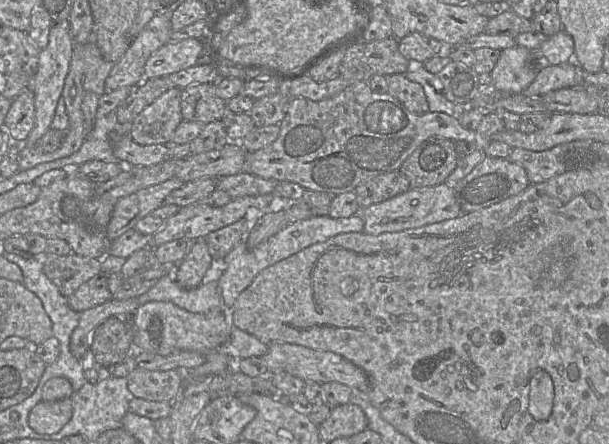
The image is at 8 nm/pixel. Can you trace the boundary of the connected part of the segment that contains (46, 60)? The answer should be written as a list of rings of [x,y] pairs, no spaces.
[[[69,20],[54,23],[49,34],[49,41],[45,48],[40,50],[36,72],[31,81],[31,89],[35,96],[36,119],[34,126],[25,142],[21,144],[19,171],[24,171],[44,162],[54,161],[50,152],[37,152],[35,143],[51,128],[59,98],[62,96],[65,78],[68,74],[73,56],[74,42]]]

